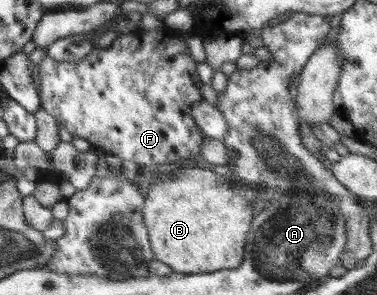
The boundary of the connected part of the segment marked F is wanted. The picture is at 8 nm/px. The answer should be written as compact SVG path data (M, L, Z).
M164 26L156 29L142 30L139 28L132 33L120 33L114 41L107 48L94 48L94 51L86 54L80 63L72 62L60 62L54 58L44 58L39 67L40 76L40 97L41 108L44 108L51 114L59 124L64 125L66 130L70 132L74 137L84 138L88 140L92 146L92 151L100 155L111 154L116 155L122 160L130 160L135 162L140 168L142 166L152 166L152 164L172 164L178 162L184 158L198 158L200 154L200 146L206 138L206 134L202 133L192 117L192 106L200 104L204 99L200 93L199 75L197 72L197 62L192 59L190 51L186 43L178 41L179 33Z

